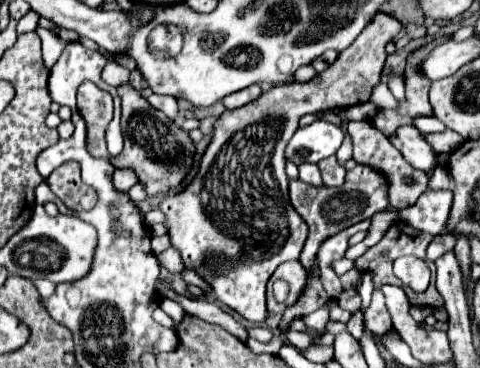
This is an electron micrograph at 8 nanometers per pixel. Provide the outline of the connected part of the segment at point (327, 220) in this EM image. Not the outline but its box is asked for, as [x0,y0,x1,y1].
[290,166,388,270]

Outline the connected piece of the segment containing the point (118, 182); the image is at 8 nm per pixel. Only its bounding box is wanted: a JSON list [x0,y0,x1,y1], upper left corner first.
[112,168,138,192]

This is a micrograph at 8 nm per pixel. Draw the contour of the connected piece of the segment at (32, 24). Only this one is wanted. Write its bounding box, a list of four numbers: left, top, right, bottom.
[16,10,38,34]

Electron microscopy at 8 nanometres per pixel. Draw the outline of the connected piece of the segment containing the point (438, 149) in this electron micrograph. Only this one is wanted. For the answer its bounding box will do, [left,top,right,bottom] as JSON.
[426,130,464,154]

